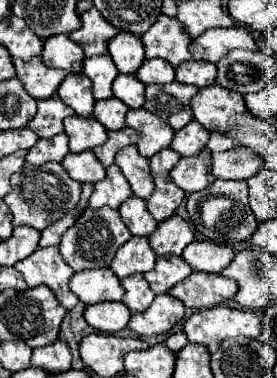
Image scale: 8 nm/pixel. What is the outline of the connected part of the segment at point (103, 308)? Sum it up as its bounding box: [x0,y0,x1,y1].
[83,302,131,332]

